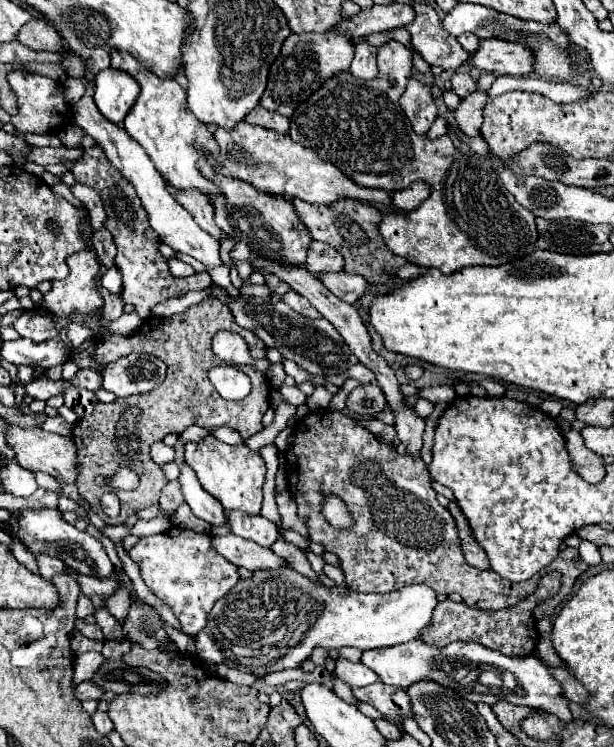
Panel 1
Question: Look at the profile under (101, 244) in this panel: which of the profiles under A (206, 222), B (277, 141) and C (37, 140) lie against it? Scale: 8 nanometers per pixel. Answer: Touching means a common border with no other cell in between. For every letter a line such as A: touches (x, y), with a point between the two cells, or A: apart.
A: apart
B: apart
C: apart

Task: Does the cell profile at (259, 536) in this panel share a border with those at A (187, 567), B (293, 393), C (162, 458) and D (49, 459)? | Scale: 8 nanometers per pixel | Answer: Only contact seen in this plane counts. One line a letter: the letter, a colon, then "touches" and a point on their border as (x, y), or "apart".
A: apart
B: apart
C: apart
D: apart

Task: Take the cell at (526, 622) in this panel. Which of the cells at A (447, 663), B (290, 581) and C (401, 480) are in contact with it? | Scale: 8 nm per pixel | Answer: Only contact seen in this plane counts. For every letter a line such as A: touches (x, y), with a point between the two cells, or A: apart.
A: touches (476, 643)
B: touches (430, 622)
C: touches (524, 598)

